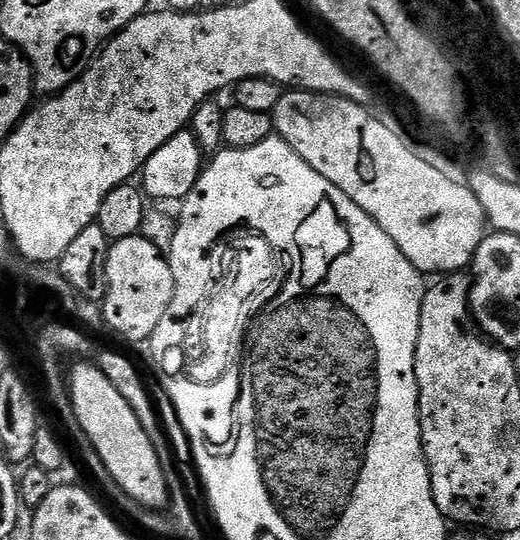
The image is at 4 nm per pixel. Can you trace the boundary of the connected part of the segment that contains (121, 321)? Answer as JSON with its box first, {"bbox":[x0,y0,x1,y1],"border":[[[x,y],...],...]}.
{"bbox":[101,234,175,344],"border":[[[142,234],[112,242],[107,262],[107,296],[101,301],[103,321],[123,339],[146,344],[161,325],[165,309],[173,301],[175,282],[168,256]]]}

